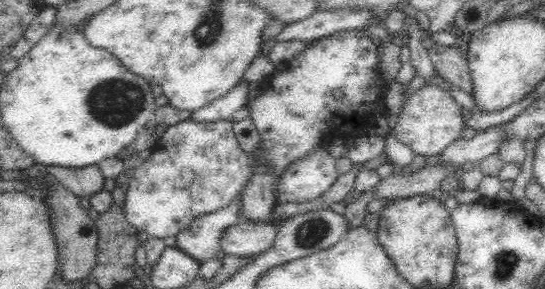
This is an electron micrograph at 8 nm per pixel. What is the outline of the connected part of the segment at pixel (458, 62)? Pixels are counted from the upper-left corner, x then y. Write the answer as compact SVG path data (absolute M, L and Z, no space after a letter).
M434 42L428 52L438 75L451 82L453 86L472 95L471 74L459 47L440 45Z

